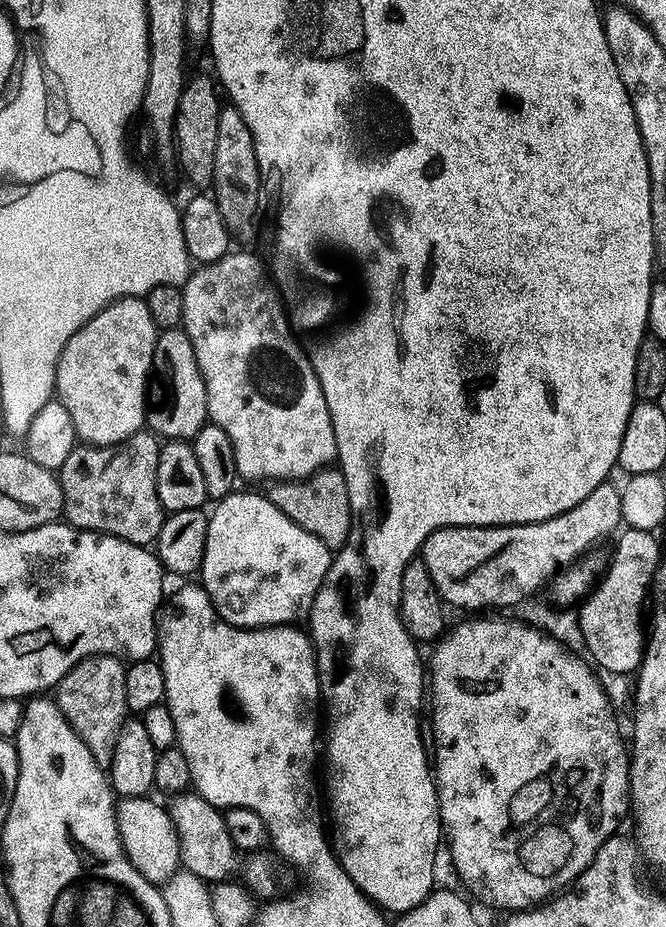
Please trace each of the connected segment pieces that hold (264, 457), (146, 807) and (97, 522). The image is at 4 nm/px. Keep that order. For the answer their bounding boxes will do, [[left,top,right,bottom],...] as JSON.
[[182,250,336,482],[116,795,181,885],[58,430,166,545]]

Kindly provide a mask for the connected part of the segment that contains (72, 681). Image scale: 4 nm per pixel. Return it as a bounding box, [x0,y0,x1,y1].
[54,656,130,765]

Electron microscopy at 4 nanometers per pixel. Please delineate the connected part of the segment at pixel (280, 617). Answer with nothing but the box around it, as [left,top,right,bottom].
[198,490,330,628]

